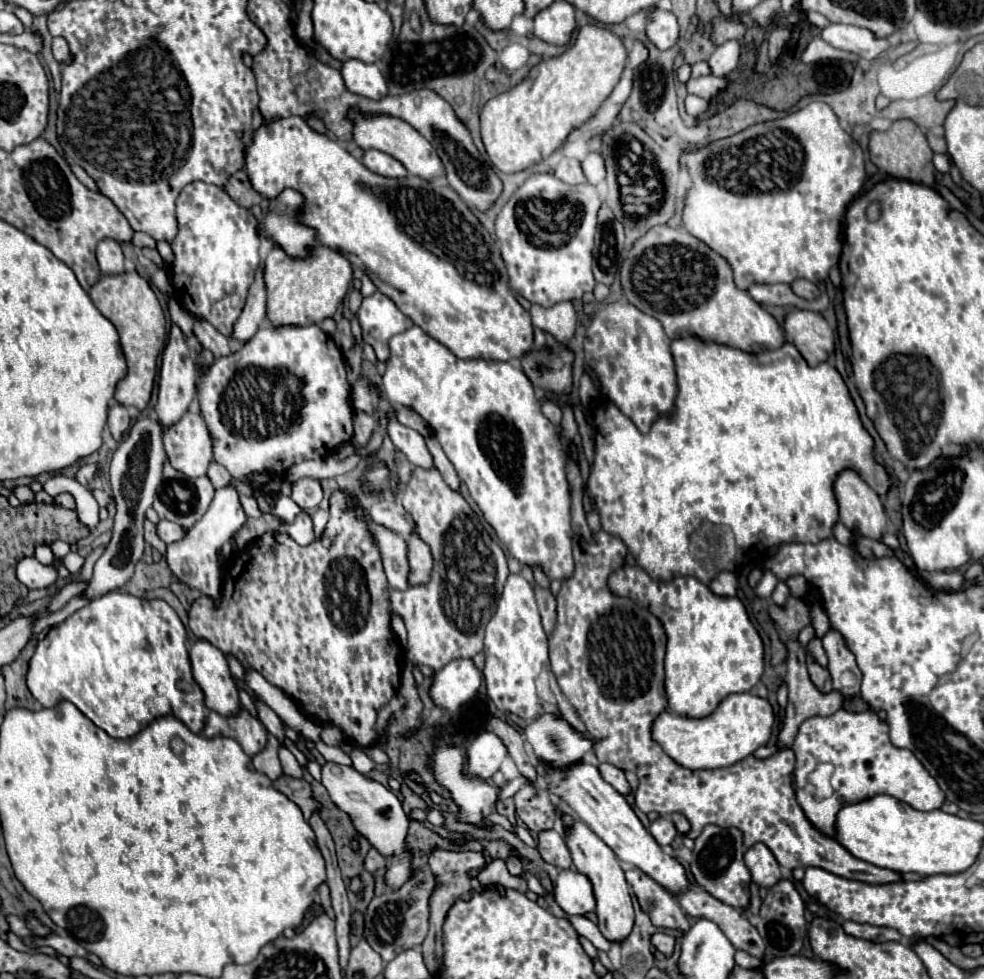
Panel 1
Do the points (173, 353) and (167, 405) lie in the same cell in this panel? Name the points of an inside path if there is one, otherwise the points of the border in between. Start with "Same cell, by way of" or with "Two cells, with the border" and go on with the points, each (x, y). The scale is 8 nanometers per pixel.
Same cell, by way of (175, 364), (168, 405)

